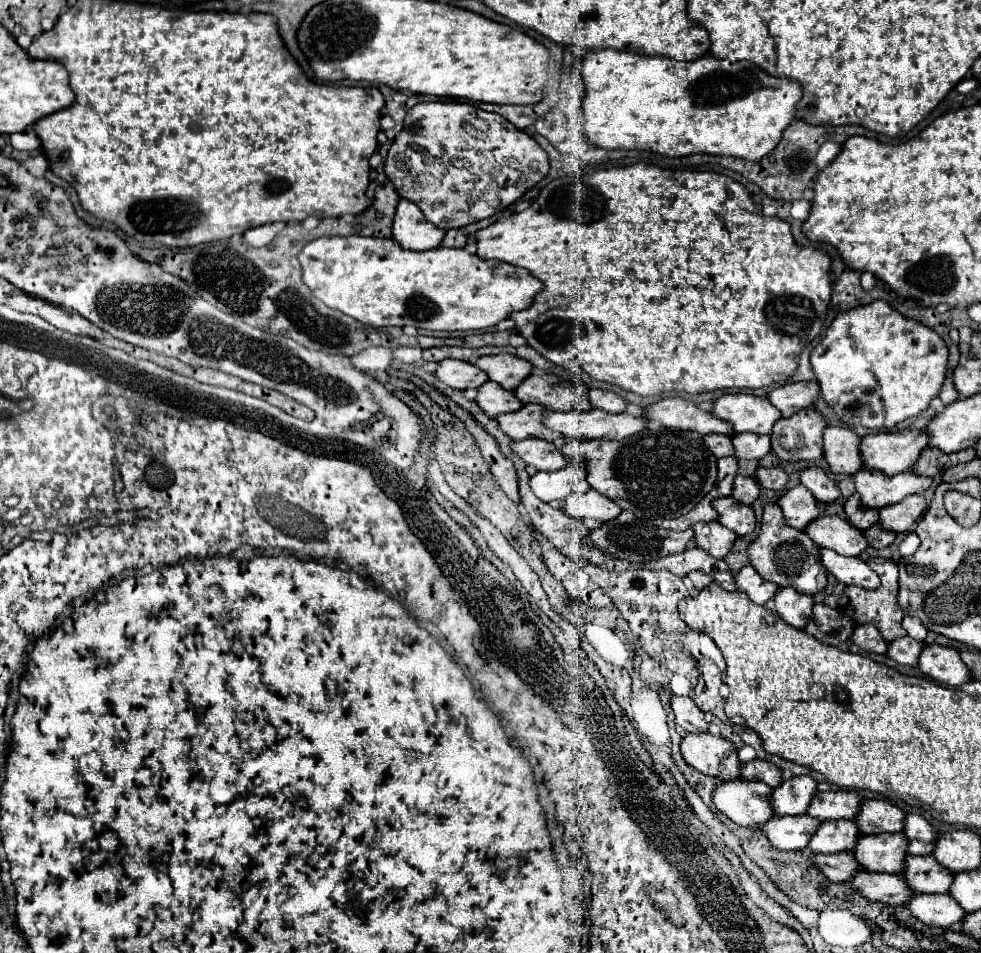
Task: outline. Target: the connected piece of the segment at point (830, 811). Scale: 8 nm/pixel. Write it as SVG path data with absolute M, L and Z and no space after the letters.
M817 791L815 799L811 799L809 813L825 813L825 815L811 815L821 821L825 819L853 819L859 811L861 795L855 791Z

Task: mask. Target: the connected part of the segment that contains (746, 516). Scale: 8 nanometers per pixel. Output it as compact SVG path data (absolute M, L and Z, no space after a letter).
M731 497L715 499L711 503L717 513L717 523L723 523L723 527L735 531L737 535L747 535L755 529L755 513L749 505L741 505Z

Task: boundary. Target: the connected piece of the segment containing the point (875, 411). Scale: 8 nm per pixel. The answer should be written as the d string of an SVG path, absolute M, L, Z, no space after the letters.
M873 301L869 305L839 313L829 325L825 337L811 351L809 359L821 387L821 399L847 427L893 429L897 423L919 415L929 407L929 401L939 395L947 371L947 357L949 351L935 331L913 319L905 319L885 301Z

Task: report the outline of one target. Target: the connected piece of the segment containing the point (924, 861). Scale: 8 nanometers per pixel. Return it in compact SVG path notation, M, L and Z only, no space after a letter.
M907 855L901 877L915 893L947 893L953 881L953 873L945 871L945 867L941 867L935 857L931 859L931 855Z

